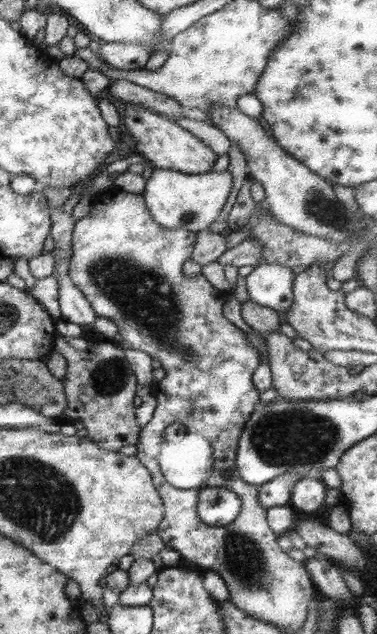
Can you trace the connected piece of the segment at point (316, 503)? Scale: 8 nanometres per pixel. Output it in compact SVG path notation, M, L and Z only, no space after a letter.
M301 478L293 484L289 506L304 512L306 516L317 518L324 510L325 490L327 487L321 479Z

